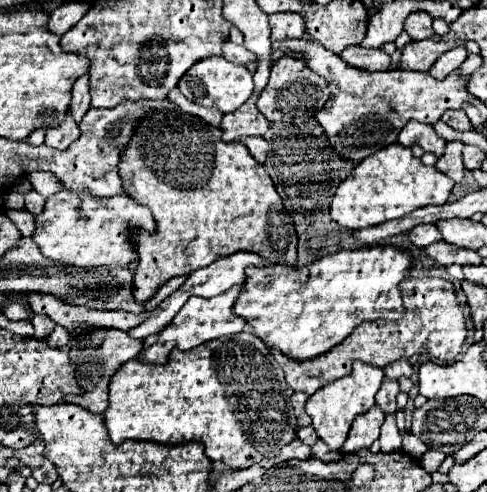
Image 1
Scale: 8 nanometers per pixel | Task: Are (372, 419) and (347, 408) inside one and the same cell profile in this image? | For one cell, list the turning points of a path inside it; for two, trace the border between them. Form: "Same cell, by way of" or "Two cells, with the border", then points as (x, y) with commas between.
Two cells, with the border (342, 449), (343, 444), (347, 441), (351, 426), (357, 420), (358, 415), (364, 414), (375, 405)

